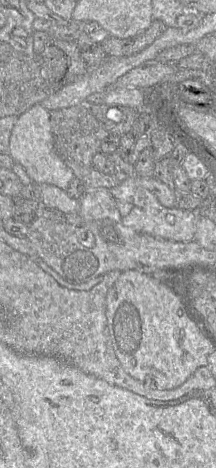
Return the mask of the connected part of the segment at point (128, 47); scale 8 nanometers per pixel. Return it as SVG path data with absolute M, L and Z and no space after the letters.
M155 19L148 29L134 37L121 39L109 35L101 45L108 57L130 56L152 44L166 29L162 21Z

